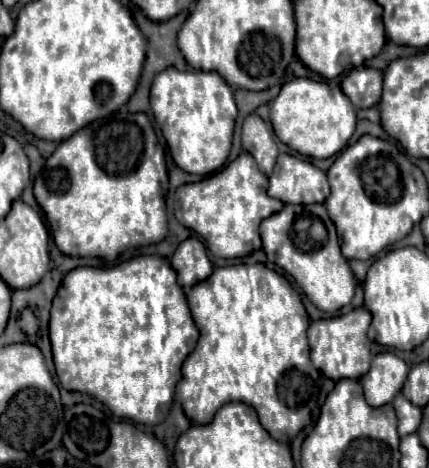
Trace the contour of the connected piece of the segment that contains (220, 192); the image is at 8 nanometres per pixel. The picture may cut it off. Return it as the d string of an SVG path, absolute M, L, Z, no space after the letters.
M240 153L238 159L228 163L218 173L198 183L178 187L175 192L174 215L184 227L196 231L204 239L212 255L224 259L246 257L262 248L262 240L258 235L260 221L284 207L282 201L268 197L266 191L268 177L260 173L250 153Z

